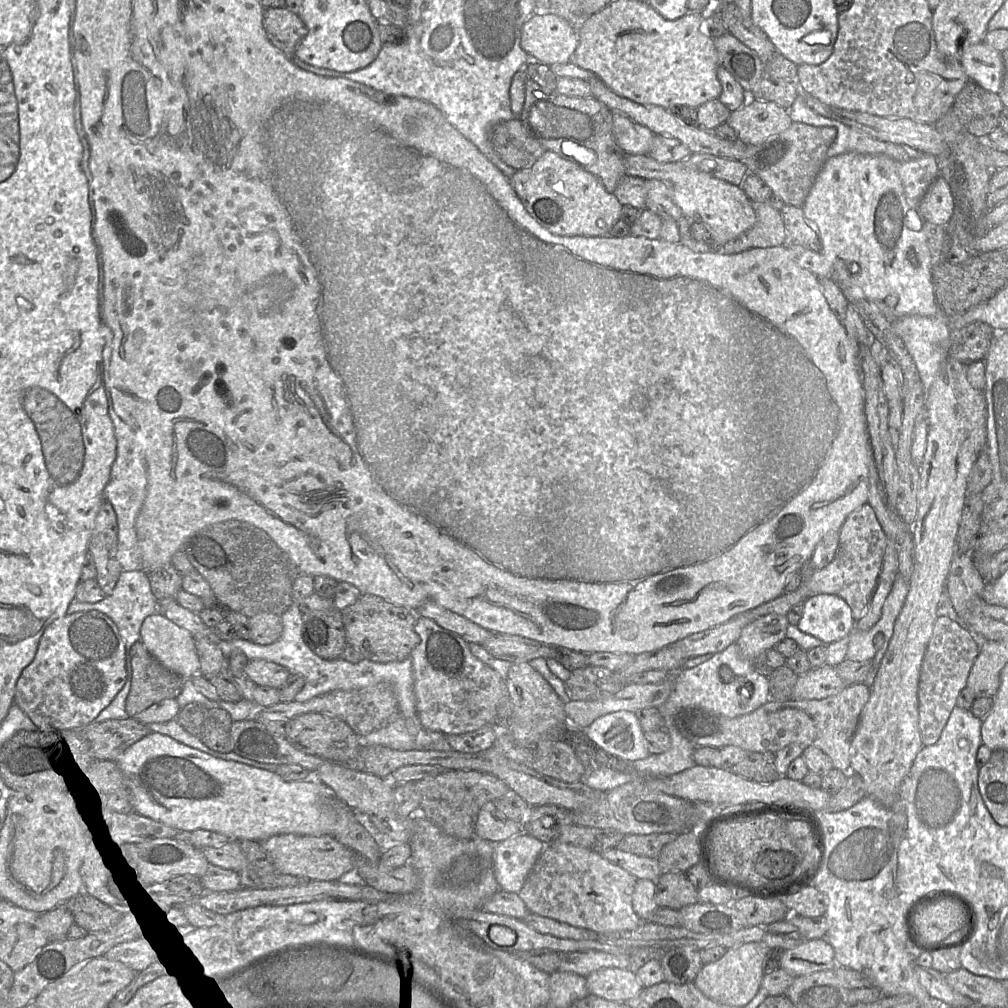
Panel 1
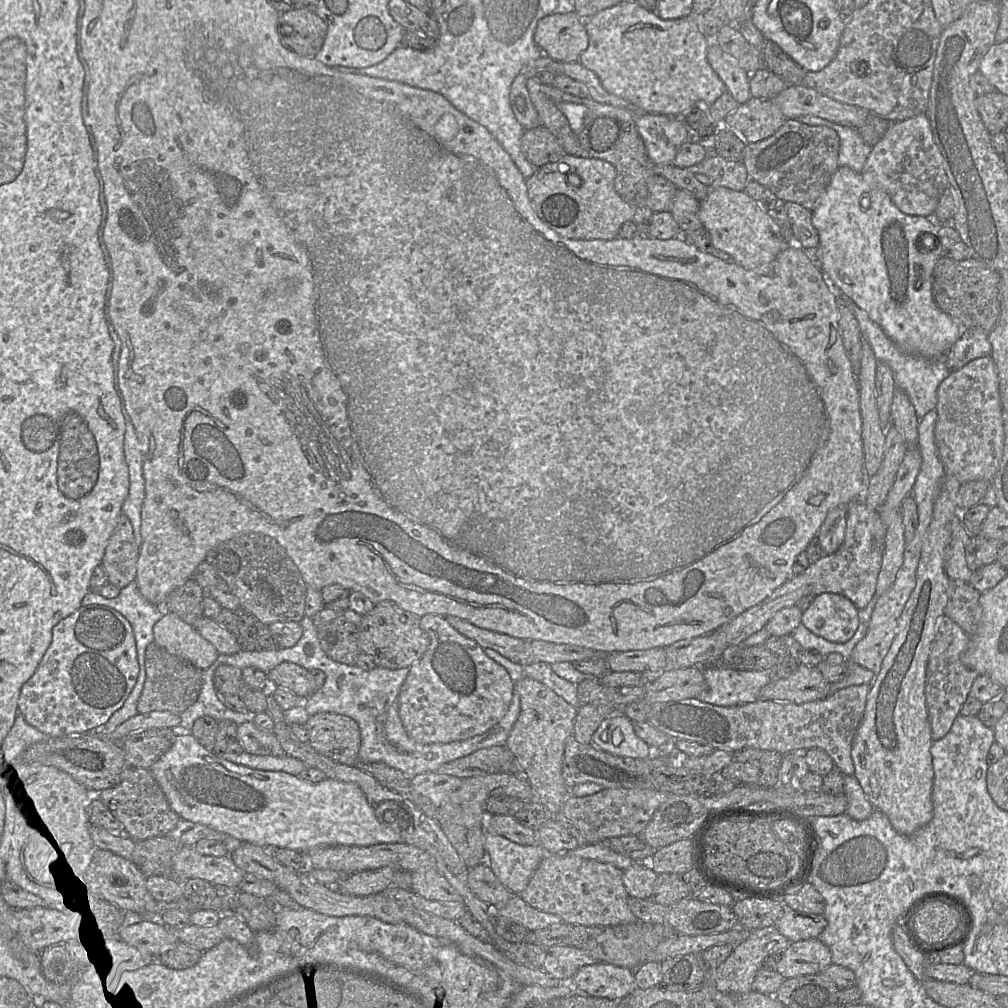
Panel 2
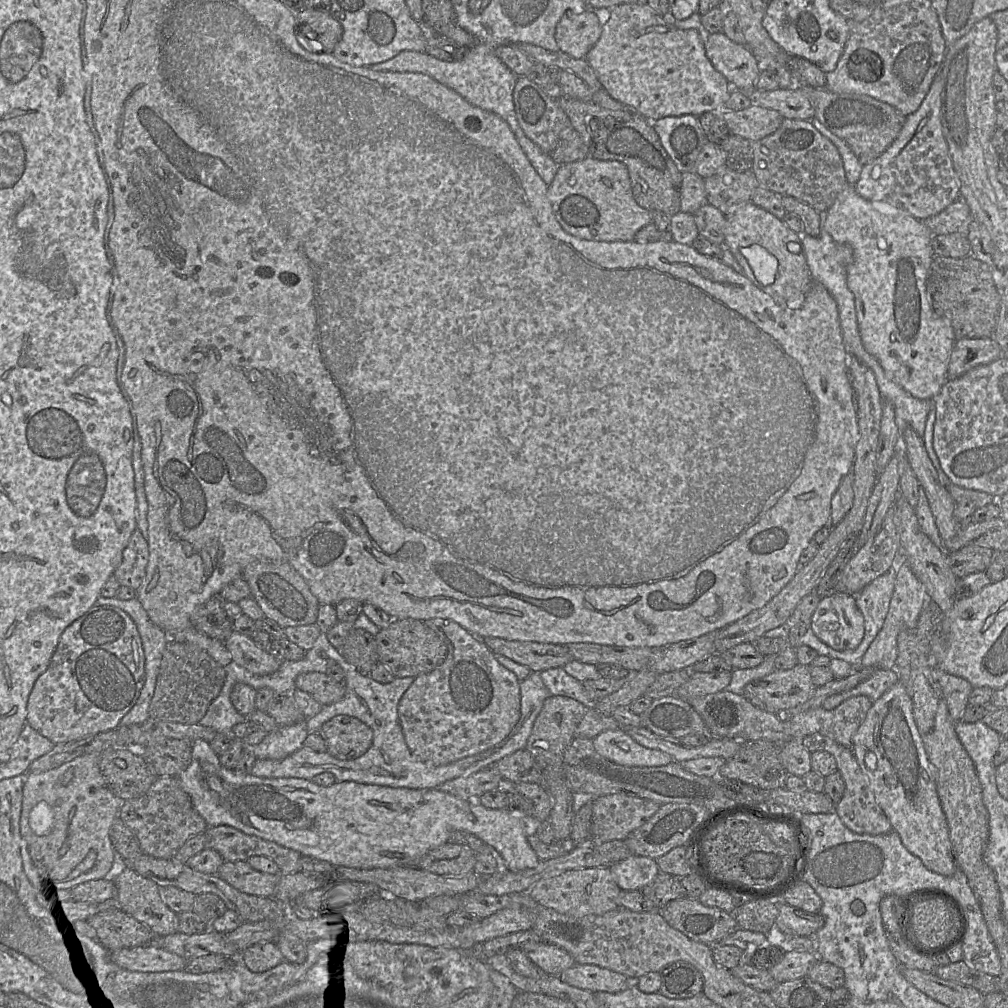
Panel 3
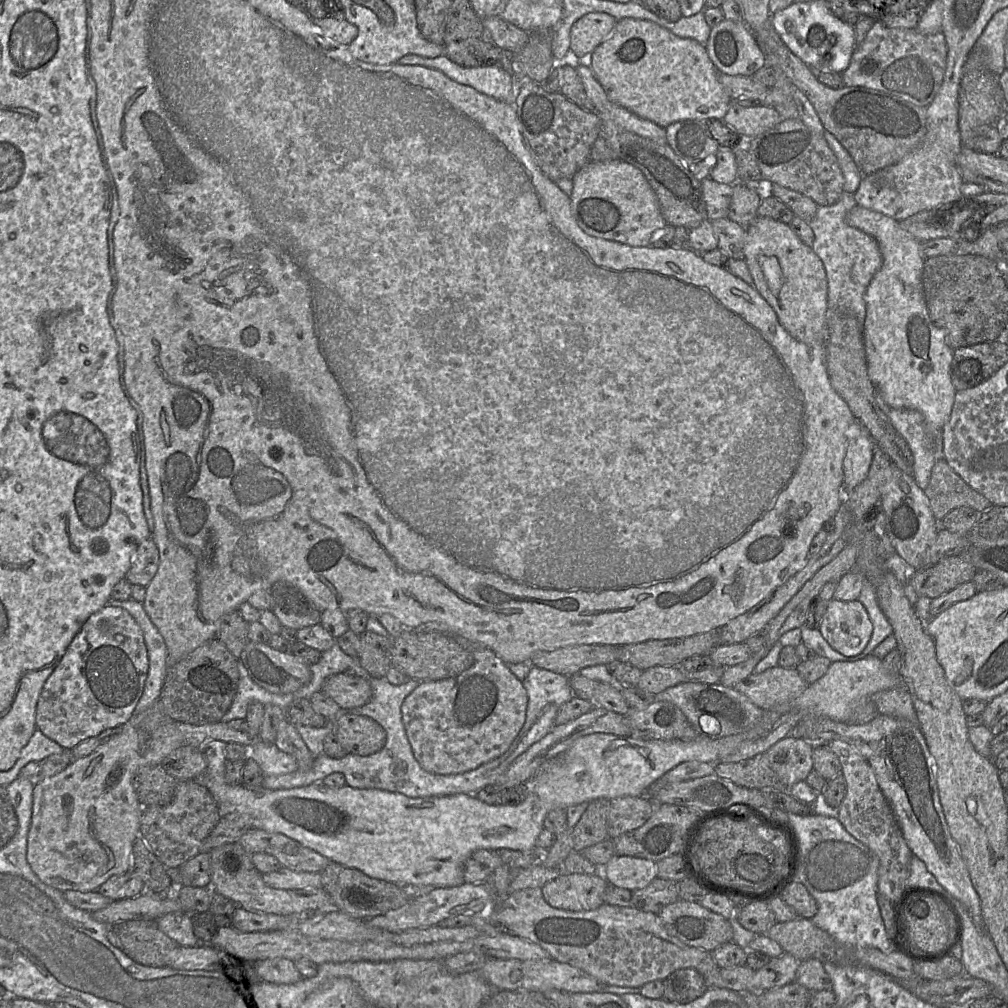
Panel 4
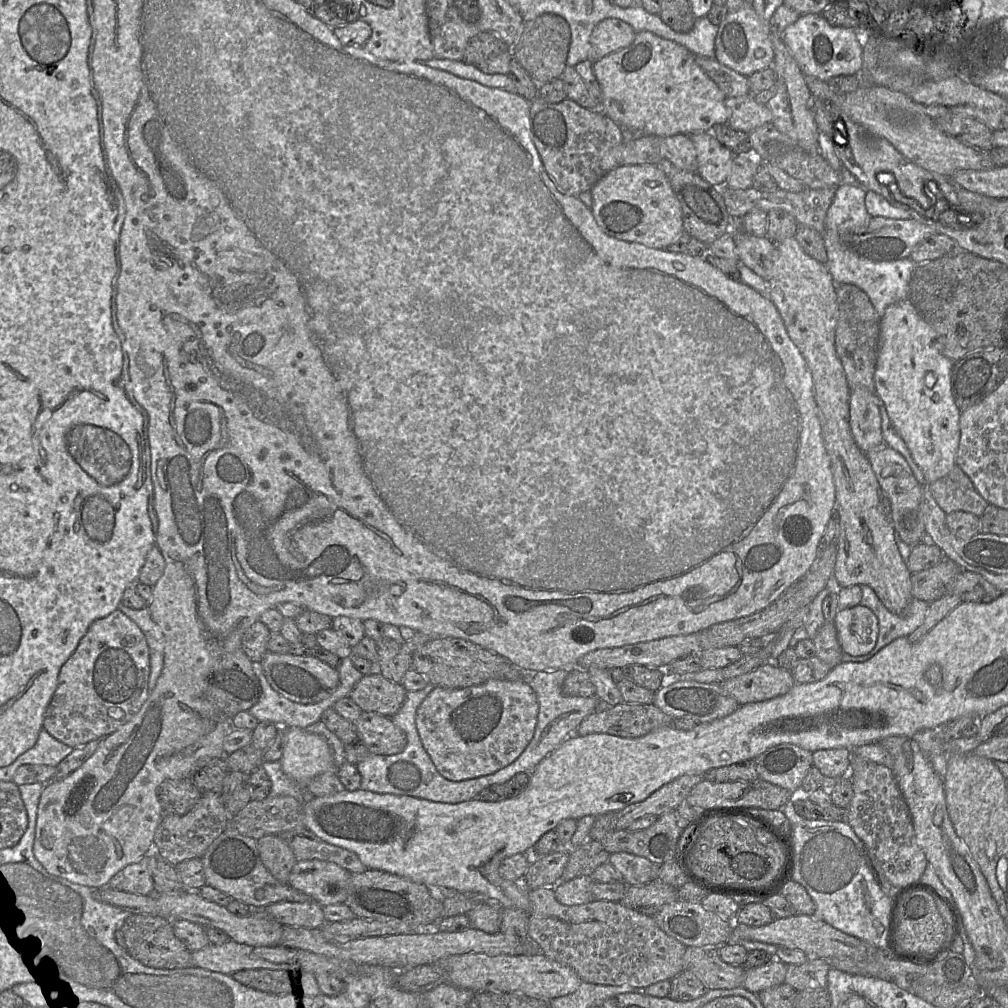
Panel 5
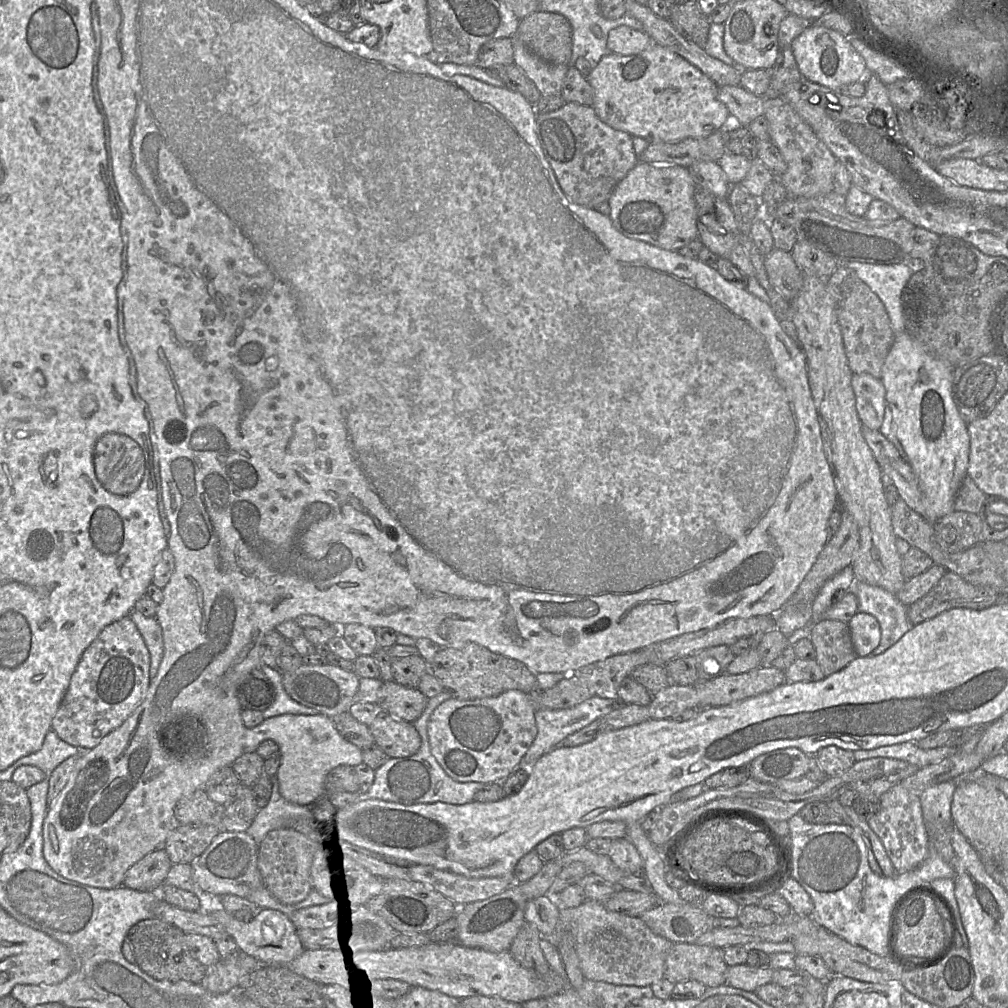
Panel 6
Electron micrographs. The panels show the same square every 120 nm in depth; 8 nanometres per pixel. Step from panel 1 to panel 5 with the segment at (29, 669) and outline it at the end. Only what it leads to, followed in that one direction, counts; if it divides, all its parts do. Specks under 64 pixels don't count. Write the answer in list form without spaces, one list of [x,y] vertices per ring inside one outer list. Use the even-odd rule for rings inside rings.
[[[119,610],[95,620],[62,666],[43,729],[72,747],[102,740],[127,723],[148,699],[149,648],[139,627]]]

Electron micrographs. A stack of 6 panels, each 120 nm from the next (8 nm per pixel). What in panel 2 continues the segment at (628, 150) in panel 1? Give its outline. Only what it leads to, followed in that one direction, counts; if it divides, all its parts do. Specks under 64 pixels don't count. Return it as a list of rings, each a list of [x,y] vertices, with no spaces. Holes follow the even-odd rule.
[[[639,113],[635,124],[649,159],[655,165],[672,164],[679,147],[693,140],[693,135],[682,117]]]

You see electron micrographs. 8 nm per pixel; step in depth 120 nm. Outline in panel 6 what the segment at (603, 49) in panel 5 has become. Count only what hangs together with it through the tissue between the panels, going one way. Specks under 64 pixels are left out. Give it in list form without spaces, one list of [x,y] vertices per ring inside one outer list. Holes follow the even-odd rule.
[[[621,25],[613,28],[607,37],[610,53],[622,56],[638,54],[651,44],[651,38],[643,30]]]

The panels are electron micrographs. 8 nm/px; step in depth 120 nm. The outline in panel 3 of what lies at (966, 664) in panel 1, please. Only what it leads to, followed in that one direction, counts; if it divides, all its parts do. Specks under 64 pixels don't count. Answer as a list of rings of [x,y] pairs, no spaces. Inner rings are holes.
[[[936,665],[931,668],[931,676],[941,690],[950,717],[954,722],[960,721],[973,686],[967,680],[950,675]]]

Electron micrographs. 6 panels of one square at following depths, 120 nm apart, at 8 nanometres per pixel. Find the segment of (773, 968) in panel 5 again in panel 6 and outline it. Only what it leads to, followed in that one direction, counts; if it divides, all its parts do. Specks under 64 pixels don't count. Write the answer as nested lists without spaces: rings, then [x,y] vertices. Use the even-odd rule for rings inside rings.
[[[746,964],[728,966],[725,984],[754,992],[758,987],[772,982],[774,971],[771,966],[752,967]]]

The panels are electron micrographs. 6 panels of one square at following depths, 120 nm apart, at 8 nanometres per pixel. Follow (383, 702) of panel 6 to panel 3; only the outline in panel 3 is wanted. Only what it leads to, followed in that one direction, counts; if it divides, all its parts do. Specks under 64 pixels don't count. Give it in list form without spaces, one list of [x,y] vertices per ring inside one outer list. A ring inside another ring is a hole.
[[[308,672],[298,675],[295,680],[295,687],[311,695],[323,706],[342,700],[346,693],[344,682],[338,682],[320,672]]]

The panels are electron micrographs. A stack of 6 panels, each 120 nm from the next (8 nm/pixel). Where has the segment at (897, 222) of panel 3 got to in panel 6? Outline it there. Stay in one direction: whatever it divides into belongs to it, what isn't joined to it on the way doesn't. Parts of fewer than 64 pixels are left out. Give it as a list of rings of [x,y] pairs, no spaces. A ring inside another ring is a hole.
[[[906,331],[896,334],[881,370],[880,379],[885,387],[886,403],[892,411],[895,434],[918,477],[924,495],[925,518],[930,522],[936,522],[955,510],[955,497],[969,464],[970,436],[953,398],[953,370],[950,364],[930,354]]]

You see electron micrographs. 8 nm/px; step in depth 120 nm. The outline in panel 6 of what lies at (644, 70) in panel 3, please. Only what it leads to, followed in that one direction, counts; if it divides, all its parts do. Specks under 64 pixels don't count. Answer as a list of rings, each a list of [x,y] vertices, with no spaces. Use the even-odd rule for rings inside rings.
[[[652,42],[638,54],[622,56],[608,53],[587,77],[594,91],[592,107],[601,121],[612,128],[643,137],[649,142],[678,142],[685,139],[704,139],[727,128],[731,114],[719,99],[719,87],[697,67],[679,54]]]

